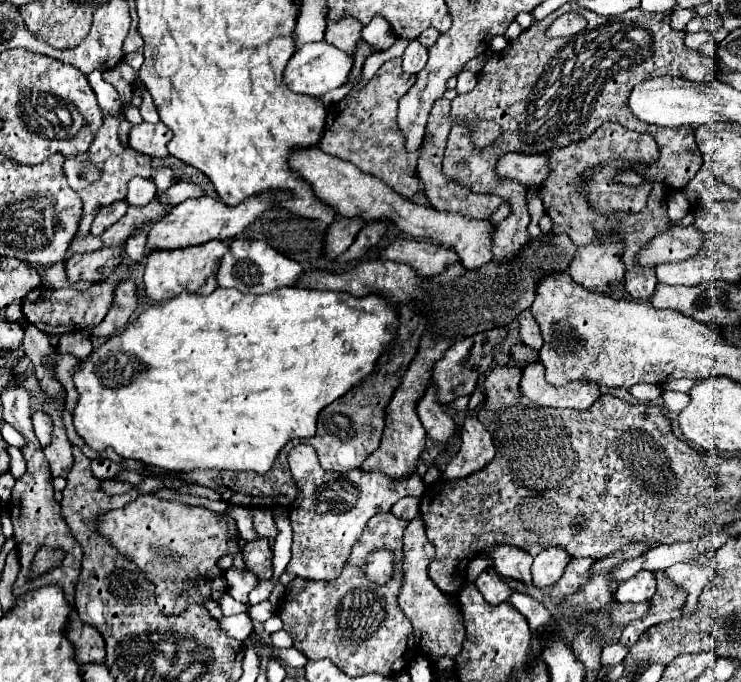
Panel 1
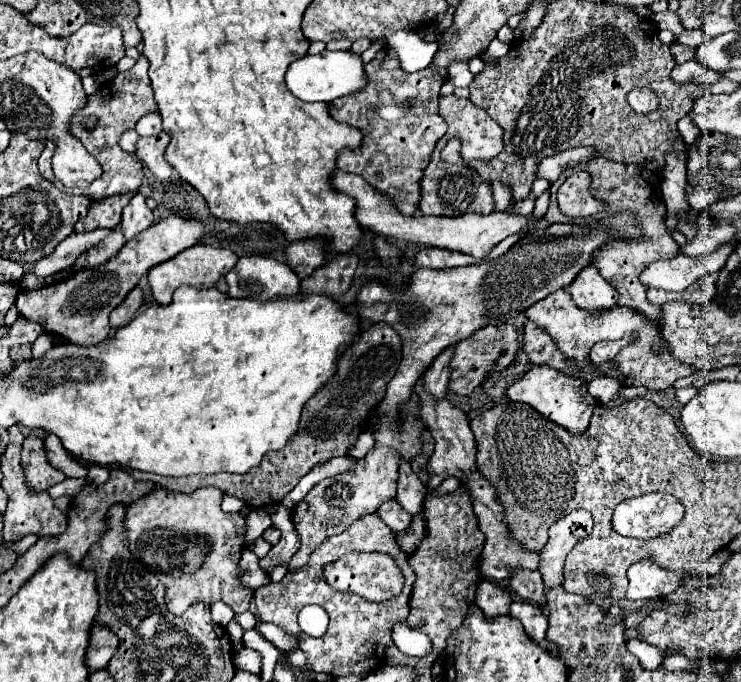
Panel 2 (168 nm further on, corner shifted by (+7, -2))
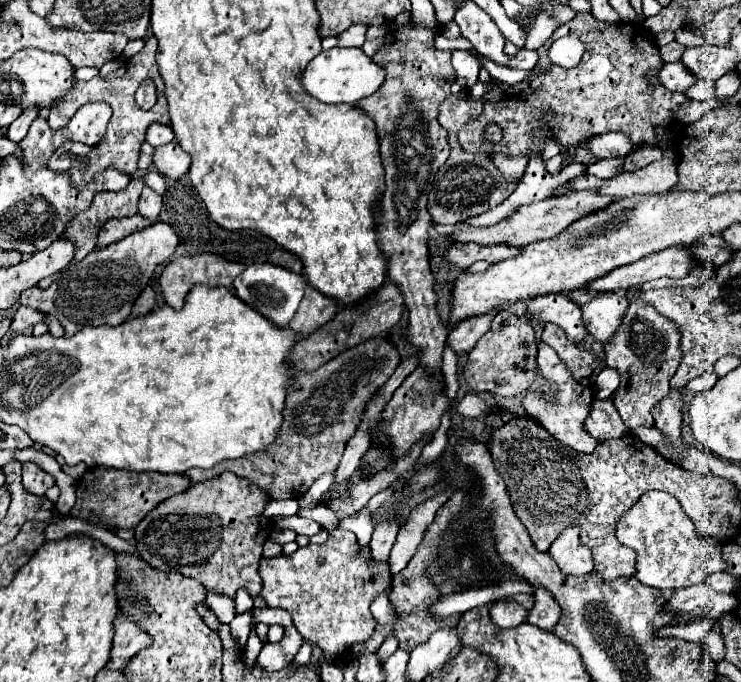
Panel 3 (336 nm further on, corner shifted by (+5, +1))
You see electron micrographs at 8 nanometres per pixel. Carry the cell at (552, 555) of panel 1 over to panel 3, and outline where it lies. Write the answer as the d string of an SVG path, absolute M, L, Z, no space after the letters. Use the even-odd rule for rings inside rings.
M567 527L553 541L549 555L565 575L587 575L593 569L591 549L581 545L579 527Z

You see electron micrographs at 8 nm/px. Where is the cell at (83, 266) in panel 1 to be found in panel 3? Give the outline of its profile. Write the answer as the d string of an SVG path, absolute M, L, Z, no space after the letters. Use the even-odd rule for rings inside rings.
M133 215L133 217L123 217L123 219L111 219L103 225L103 229L99 231L99 239L97 239L97 247L107 247L115 241L125 239L127 235L145 229L147 225L151 225L147 219L143 223L141 215Z

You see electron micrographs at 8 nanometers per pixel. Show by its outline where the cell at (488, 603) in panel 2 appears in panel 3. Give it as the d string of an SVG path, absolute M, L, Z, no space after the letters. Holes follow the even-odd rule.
M503 599L491 603L491 609L489 609L493 623L499 627L517 627L527 619L527 613L529 611L523 609L519 603L503 601Z

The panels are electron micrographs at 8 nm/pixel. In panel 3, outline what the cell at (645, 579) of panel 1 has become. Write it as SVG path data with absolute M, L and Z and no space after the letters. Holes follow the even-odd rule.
M647 491L639 501L619 517L615 525L617 539L635 549L637 573L635 577L653 589L681 589L703 583L711 573L725 571L721 559L721 545L711 539L701 539L693 521L685 515L679 501L665 491ZM675 585L675 587L663 587Z

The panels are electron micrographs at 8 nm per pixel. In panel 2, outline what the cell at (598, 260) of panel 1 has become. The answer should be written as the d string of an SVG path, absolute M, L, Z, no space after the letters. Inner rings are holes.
M585 268L585 272L581 272L581 276L577 276L567 290L573 296L573 302L589 314L611 310L619 300L619 292L603 280L597 268Z

